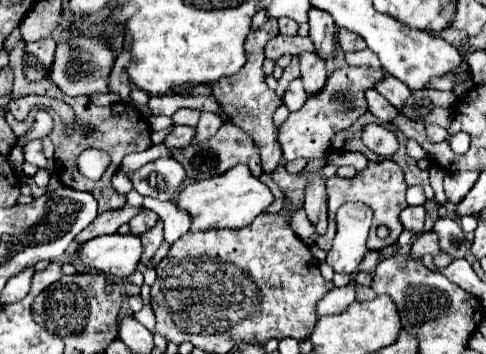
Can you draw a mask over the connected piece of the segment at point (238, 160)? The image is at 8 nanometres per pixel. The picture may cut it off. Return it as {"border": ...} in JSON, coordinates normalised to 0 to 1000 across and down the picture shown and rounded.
{"border":[[[477,350],[457,356],[444,373],[444,384],[432,401],[424,401],[424,407],[428,407],[428,418],[391,412],[391,418],[379,418],[379,424],[358,424],[358,446],[379,469],[387,503],[395,503],[395,508],[436,503],[436,497],[461,492],[465,480],[473,480],[477,469],[490,469],[490,463],[506,463],[523,497],[539,492],[535,446],[531,446],[531,418],[523,412],[523,401],[514,401],[514,384],[498,379],[498,367],[490,367],[486,356],[477,356]]]}

